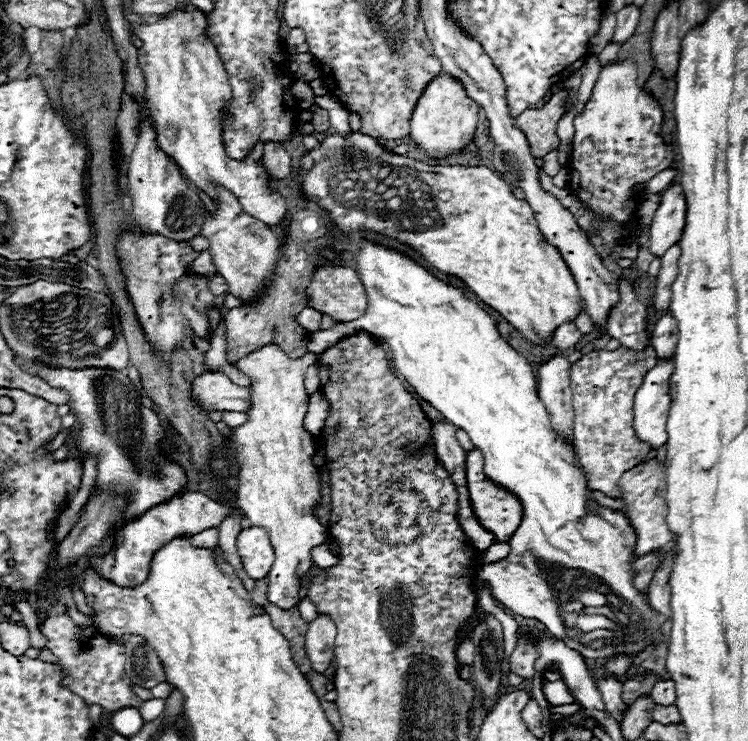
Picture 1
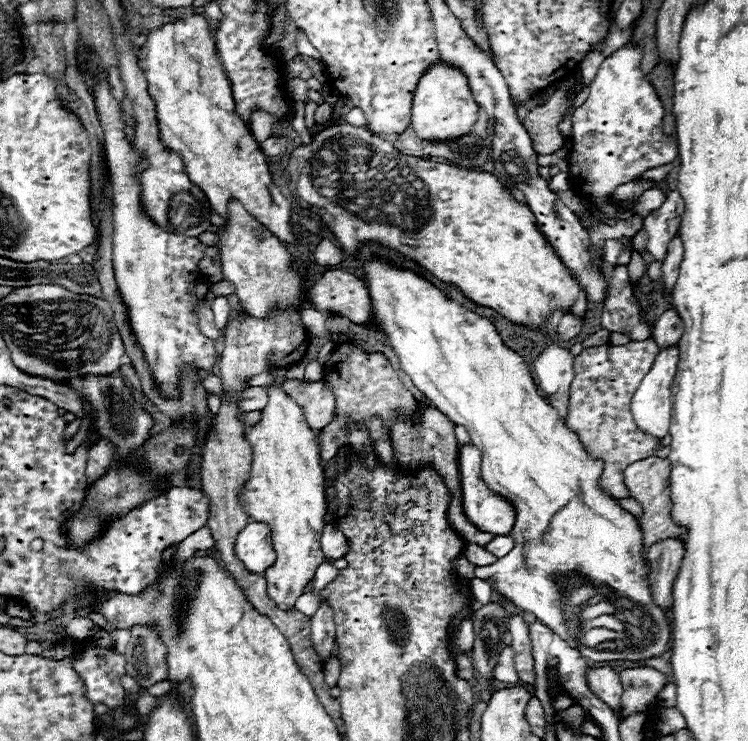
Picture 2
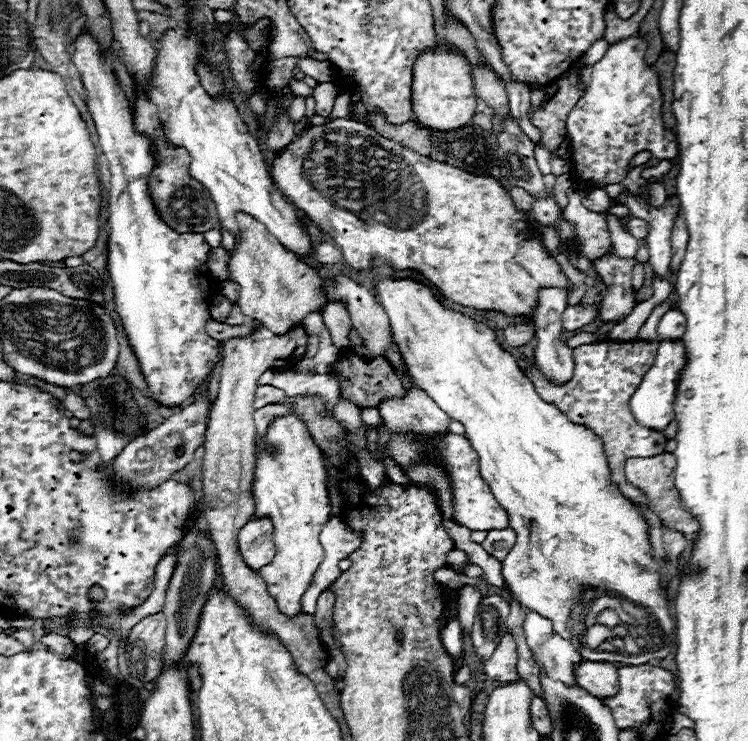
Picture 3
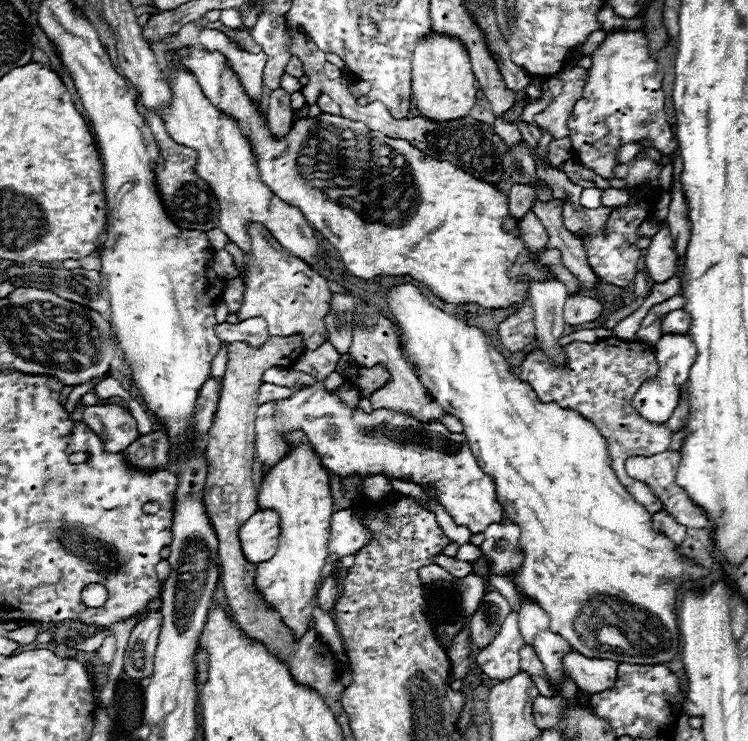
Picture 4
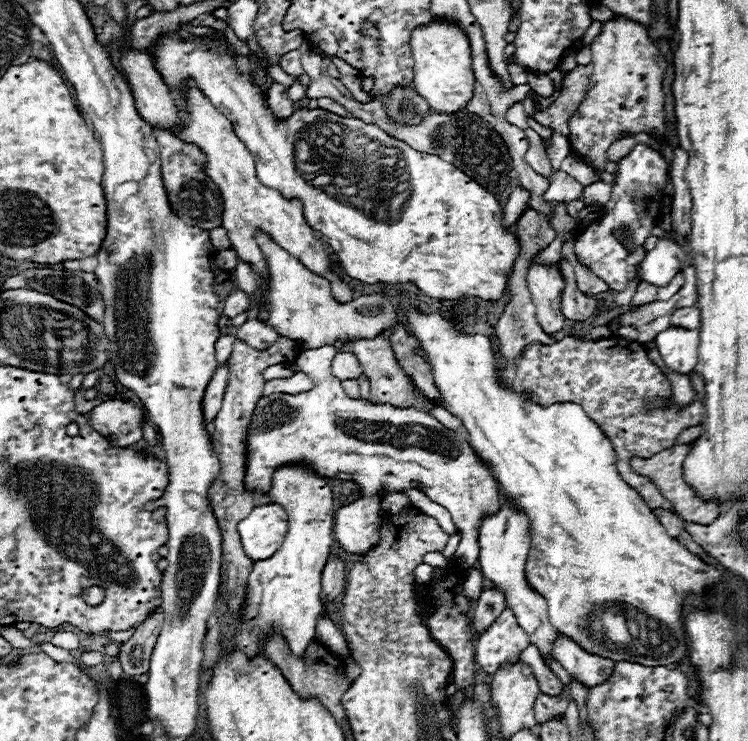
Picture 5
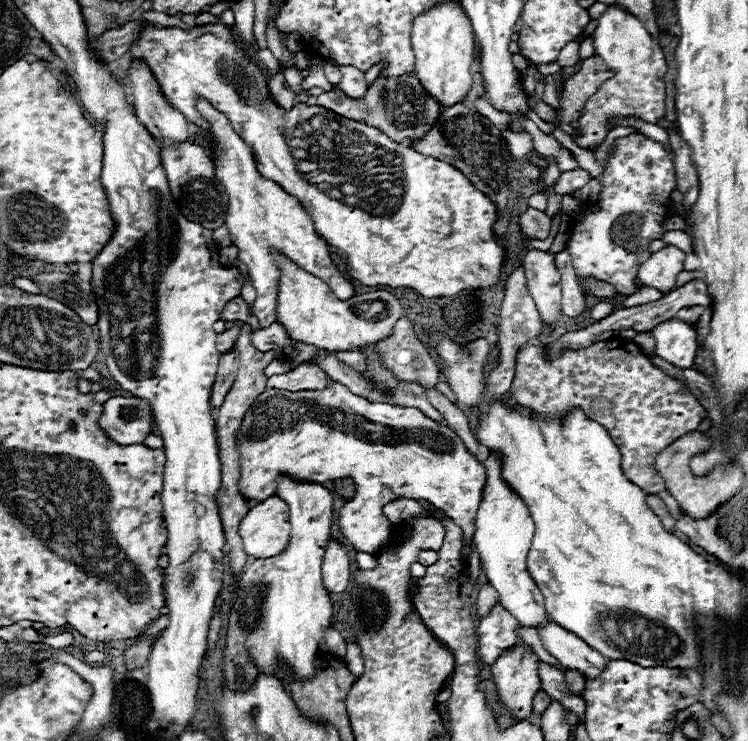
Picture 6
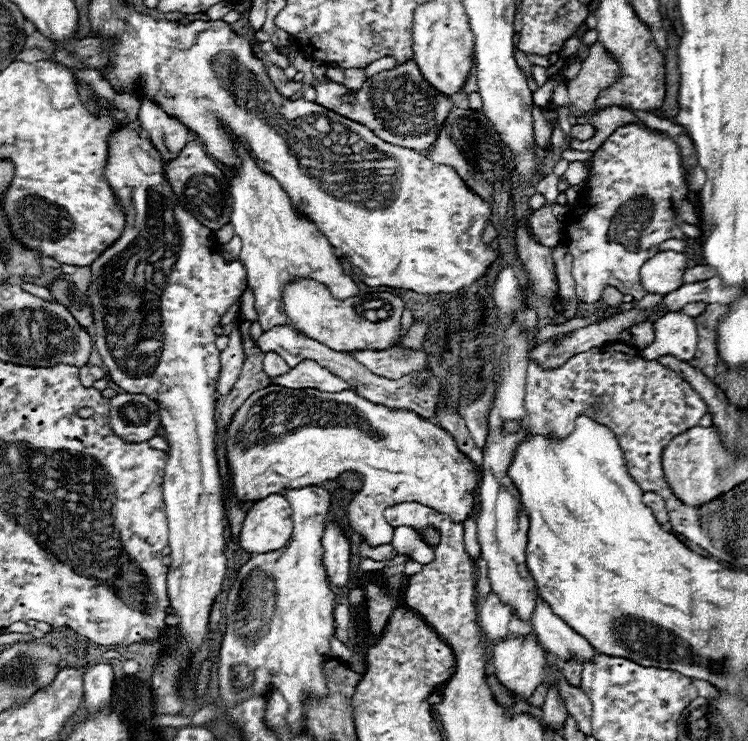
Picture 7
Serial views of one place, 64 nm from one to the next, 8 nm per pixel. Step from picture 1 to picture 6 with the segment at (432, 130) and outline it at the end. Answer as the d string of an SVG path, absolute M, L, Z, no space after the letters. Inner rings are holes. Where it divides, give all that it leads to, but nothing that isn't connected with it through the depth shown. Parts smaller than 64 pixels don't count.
M458 2L432 6L424 16L416 18L412 26L412 50L416 56L416 78L440 106L452 108L468 96L474 72L474 32Z

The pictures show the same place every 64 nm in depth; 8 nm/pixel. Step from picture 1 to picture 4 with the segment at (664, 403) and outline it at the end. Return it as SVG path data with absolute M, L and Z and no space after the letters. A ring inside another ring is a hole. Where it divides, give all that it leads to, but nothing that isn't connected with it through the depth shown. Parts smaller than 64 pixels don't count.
M664 334L656 344L654 344L654 352L656 352L656 362L658 362L658 380L646 380L640 390L634 394L632 398L632 406L634 410L646 418L648 422L656 422L662 424L666 422L674 408L678 406L678 398L680 398L680 388L688 378L688 370L694 364L696 358L696 348L690 340L690 336L686 334Z

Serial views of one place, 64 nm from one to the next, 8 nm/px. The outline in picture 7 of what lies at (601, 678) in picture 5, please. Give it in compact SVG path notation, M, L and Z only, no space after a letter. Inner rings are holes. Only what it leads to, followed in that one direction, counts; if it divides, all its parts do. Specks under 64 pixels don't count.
M540 598L540 604L536 604L536 612L534 612L530 624L534 626L542 648L546 652L556 654L564 662L576 658L582 664L586 664L588 660L592 660L596 656L596 650L588 644L588 640L584 640L580 634L576 634L572 628L568 628L568 624L564 624L564 620L560 620L556 614L552 614L552 610L548 608L548 604L542 598Z

